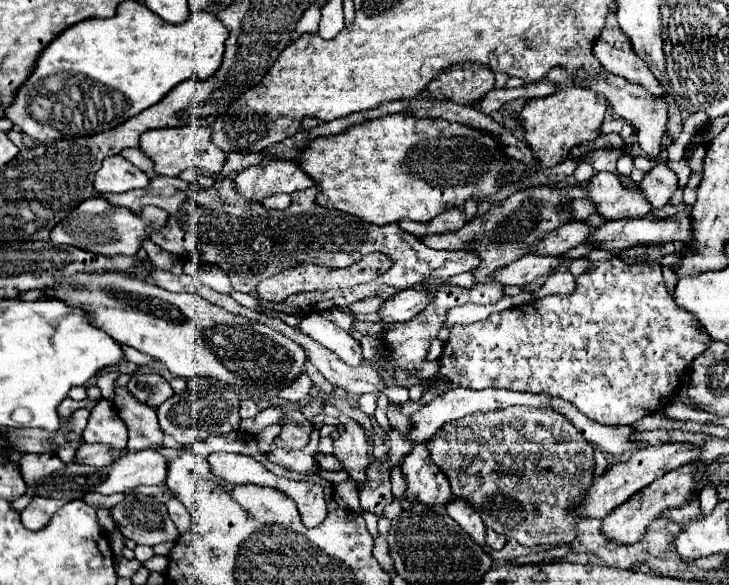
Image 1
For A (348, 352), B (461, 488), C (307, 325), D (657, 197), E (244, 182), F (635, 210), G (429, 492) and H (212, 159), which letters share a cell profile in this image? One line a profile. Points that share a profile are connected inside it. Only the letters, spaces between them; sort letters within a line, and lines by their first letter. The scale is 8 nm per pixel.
A C
B
D
E
F
G
H

